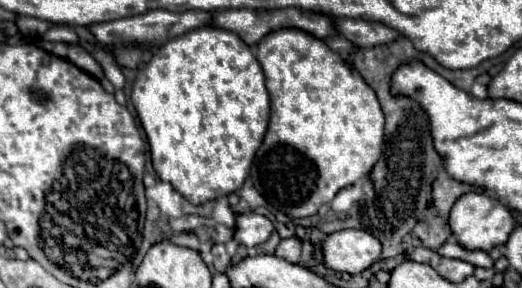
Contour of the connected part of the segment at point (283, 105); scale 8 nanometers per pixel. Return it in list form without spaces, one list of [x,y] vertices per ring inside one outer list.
[[[283,28],[267,34],[257,46],[257,60],[263,68],[265,86],[271,96],[271,120],[263,146],[255,154],[251,180],[269,204],[289,218],[313,216],[319,206],[329,204],[339,190],[369,176],[379,160],[385,122],[379,100],[353,66],[329,50],[323,40],[301,30]]]

